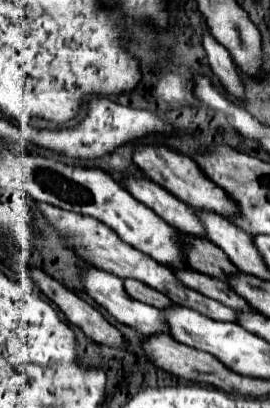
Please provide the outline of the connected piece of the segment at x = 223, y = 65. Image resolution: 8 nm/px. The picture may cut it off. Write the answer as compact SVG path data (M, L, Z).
M203 21L203 47L207 51L207 59L209 59L213 73L219 77L219 81L225 85L225 89L235 97L243 97L243 83L241 83L239 75L235 73L233 59L231 59L229 51L213 39L205 21Z

